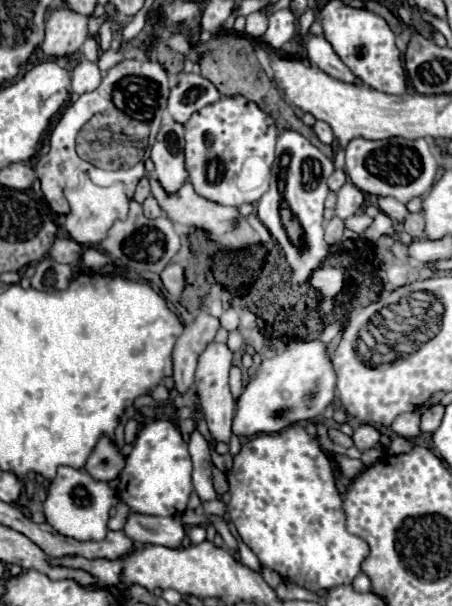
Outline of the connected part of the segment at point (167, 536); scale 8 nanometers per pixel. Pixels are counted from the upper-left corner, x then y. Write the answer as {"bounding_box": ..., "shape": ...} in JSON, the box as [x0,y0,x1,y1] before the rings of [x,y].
{"bounding_box":[124,513,186,547],"shape":[[[130,513],[124,533],[136,545],[164,545],[178,547],[186,535],[182,519],[176,517],[150,517],[140,513]]]}

